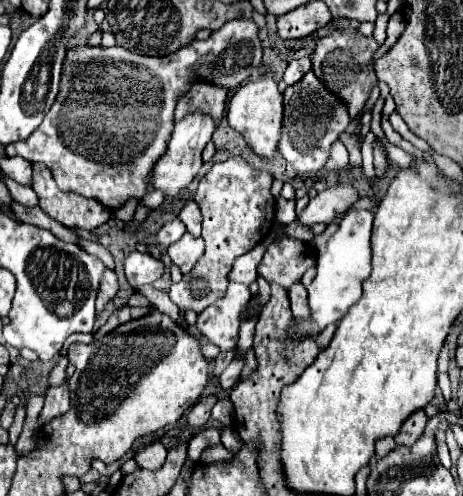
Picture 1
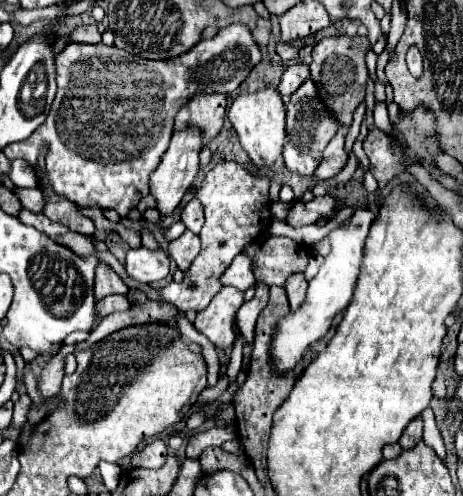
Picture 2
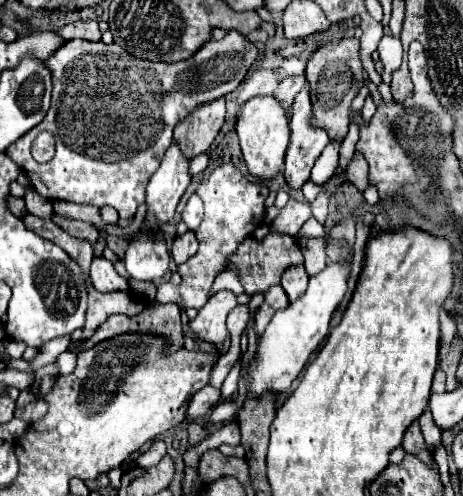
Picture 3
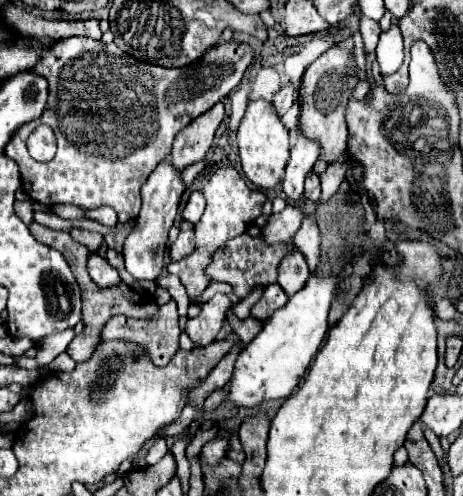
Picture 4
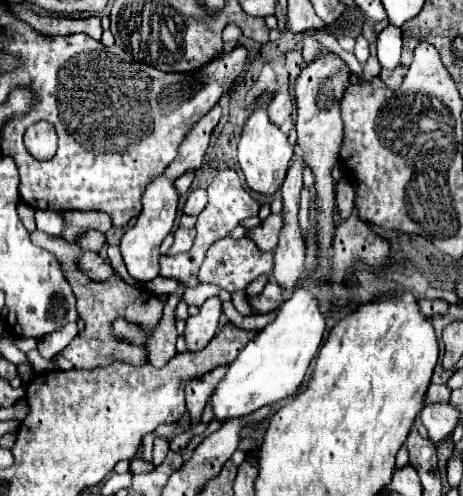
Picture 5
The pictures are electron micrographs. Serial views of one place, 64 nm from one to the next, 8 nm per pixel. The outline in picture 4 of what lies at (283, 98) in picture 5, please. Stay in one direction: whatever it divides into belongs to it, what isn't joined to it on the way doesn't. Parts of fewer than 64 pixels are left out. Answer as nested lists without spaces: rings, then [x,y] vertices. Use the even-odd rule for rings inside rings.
[[[292,84],[280,88],[280,92],[276,92],[272,98],[272,106],[276,108],[276,114],[284,116],[286,110],[294,104],[294,98],[296,98],[296,88]]]

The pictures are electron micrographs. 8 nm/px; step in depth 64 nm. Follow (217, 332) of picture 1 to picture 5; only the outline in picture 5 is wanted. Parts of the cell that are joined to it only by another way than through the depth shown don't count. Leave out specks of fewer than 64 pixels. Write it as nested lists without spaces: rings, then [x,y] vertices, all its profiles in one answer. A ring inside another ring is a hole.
[[[214,296],[202,304],[196,316],[190,316],[186,320],[184,338],[186,338],[186,348],[190,352],[200,352],[214,338],[214,334],[218,332],[220,314],[222,314],[222,302]]]

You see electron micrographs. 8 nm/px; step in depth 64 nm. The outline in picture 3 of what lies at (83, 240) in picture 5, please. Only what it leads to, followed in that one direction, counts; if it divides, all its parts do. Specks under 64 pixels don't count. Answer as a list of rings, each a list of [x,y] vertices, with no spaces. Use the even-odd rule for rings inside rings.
[[[52,216],[52,220],[60,226],[60,228],[64,228],[68,234],[72,234],[72,236],[76,236],[76,238],[80,238],[80,240],[88,240],[90,244],[96,244],[96,240],[100,238],[100,232],[94,228],[94,226],[90,226],[90,224],[86,224],[86,222],[78,222],[78,220],[66,220],[66,218],[60,218],[60,216]]]

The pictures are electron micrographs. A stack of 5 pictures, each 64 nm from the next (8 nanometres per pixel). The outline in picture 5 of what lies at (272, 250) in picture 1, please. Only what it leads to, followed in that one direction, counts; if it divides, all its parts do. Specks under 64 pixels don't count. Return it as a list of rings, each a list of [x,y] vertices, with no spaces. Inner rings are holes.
[[[246,236],[240,240],[222,238],[222,240],[216,240],[216,244],[212,244],[208,249],[205,260],[200,266],[198,280],[202,284],[216,284],[228,292],[244,290],[260,274],[270,274],[272,264],[274,264],[272,252],[260,252],[250,238],[246,238]]]

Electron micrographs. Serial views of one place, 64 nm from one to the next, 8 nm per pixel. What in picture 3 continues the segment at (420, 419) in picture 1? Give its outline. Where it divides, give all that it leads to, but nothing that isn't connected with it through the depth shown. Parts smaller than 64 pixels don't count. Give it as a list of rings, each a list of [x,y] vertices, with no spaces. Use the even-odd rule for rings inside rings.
[[[414,422],[406,434],[404,434],[404,442],[402,442],[402,448],[408,452],[408,454],[414,454],[414,456],[420,456],[420,460],[424,460],[424,464],[432,464],[432,452],[428,450],[426,442],[424,442],[424,436],[420,432],[420,426],[418,422]]]

